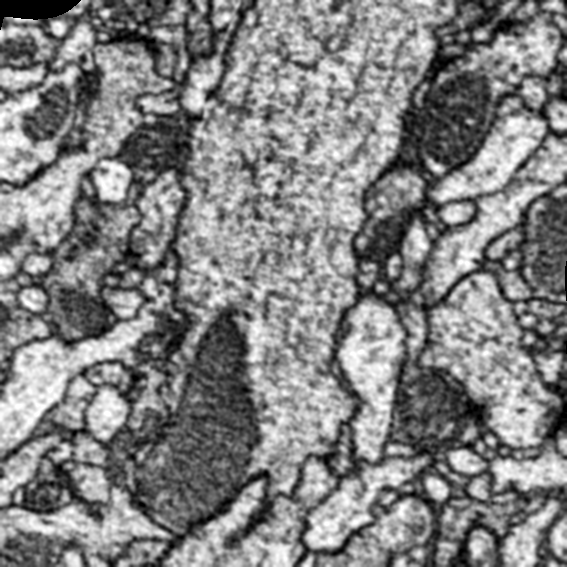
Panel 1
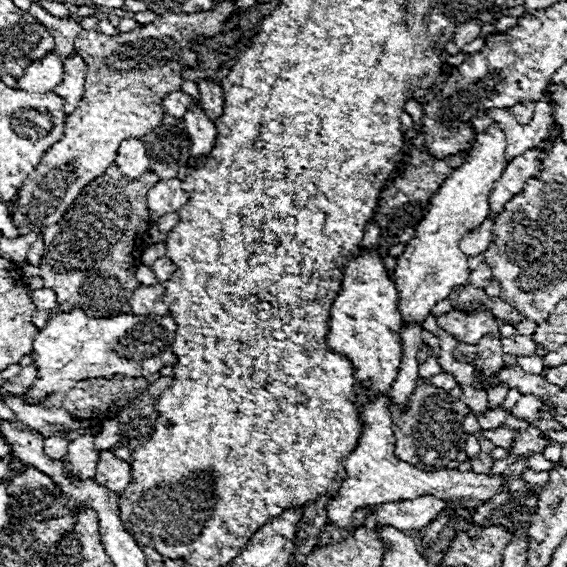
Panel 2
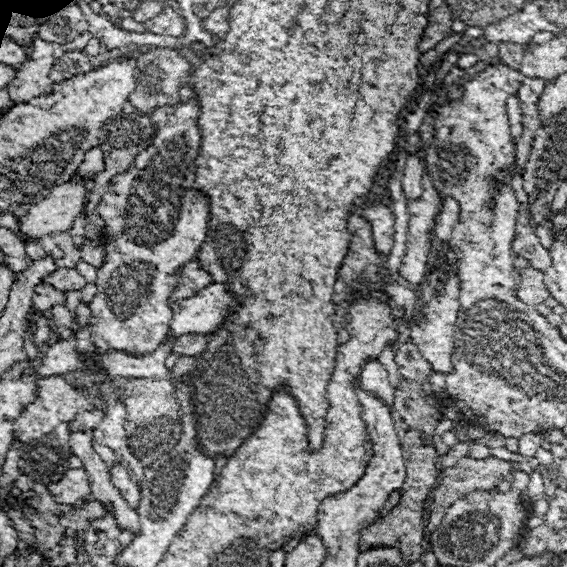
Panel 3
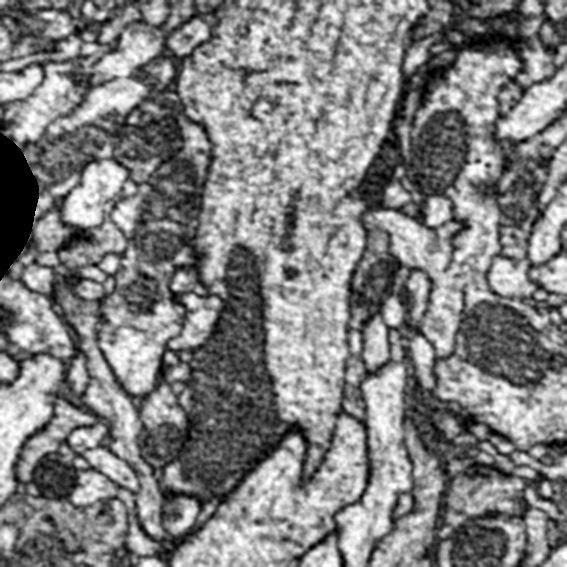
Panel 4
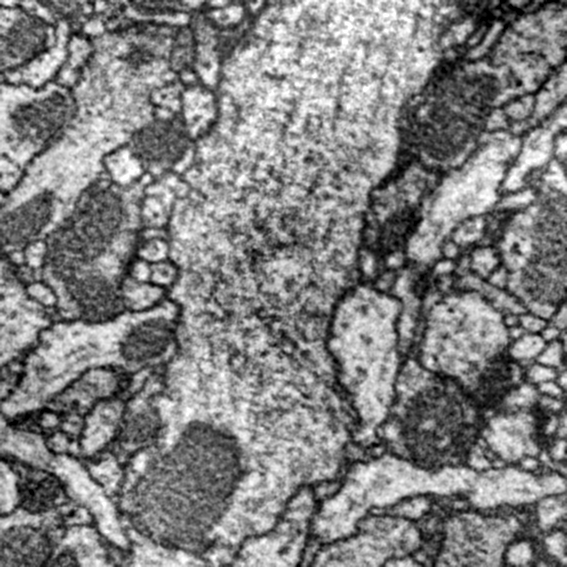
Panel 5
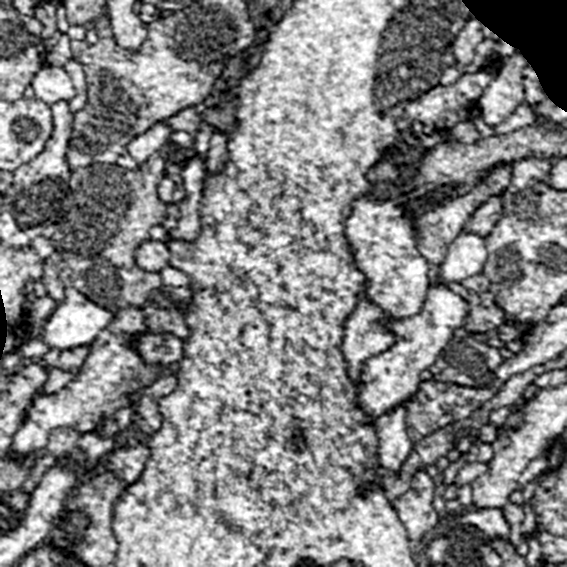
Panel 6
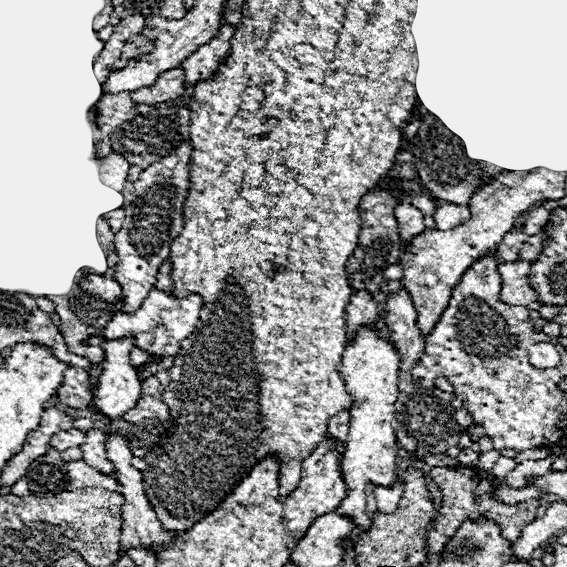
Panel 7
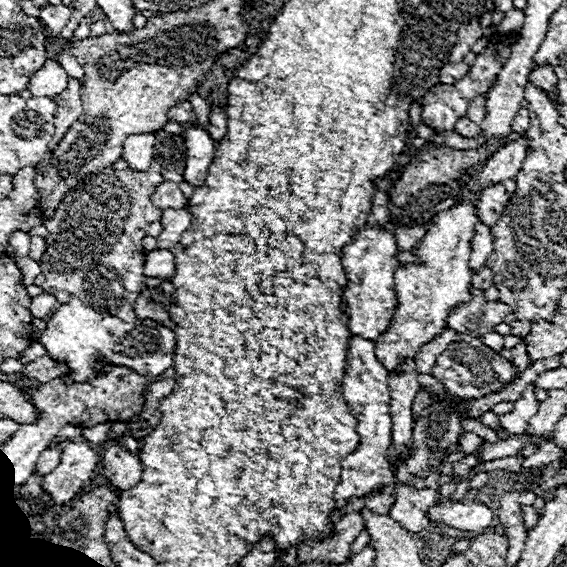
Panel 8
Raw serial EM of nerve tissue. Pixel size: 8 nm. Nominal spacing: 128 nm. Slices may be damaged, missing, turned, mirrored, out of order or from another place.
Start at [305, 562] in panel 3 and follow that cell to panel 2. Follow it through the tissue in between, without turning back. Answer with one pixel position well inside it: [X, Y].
[374, 476]

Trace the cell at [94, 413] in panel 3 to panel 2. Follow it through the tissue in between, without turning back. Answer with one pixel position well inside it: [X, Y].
[56, 448]

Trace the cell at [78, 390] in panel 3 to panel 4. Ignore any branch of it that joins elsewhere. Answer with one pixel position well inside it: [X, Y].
[67, 418]

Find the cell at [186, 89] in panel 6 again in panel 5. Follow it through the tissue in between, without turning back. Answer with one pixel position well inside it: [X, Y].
[112, 97]

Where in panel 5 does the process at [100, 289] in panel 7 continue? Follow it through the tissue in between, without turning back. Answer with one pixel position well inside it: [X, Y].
[139, 296]

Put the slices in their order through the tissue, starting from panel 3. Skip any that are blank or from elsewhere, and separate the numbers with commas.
3, 4, 7, 1, 5, 2, 8, 6

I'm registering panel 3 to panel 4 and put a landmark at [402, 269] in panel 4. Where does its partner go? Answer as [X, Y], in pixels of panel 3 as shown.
[391, 263]

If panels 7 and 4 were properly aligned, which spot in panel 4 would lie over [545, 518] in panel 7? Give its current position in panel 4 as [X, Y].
[556, 524]

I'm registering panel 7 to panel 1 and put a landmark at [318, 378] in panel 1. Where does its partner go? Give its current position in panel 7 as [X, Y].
[315, 388]

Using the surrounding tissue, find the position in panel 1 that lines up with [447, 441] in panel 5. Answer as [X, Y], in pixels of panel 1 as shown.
[450, 431]

